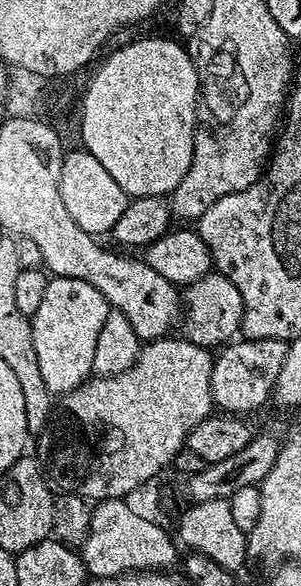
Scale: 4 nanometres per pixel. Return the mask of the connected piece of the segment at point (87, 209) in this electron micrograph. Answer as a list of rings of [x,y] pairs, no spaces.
[[[77,147],[65,154],[62,159],[62,170],[60,171],[60,195],[64,207],[68,207],[68,215],[76,227],[84,227],[84,231],[95,235],[106,235],[116,225],[116,219],[124,215],[124,207],[127,203],[126,192],[108,175],[100,164],[100,159],[92,155],[85,147]]]

